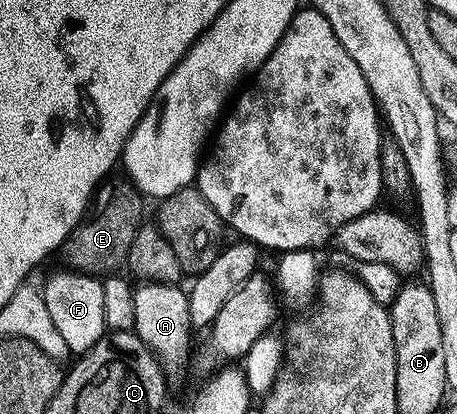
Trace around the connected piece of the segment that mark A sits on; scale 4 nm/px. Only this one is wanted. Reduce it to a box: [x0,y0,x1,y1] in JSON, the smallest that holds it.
[133,282,193,375]

